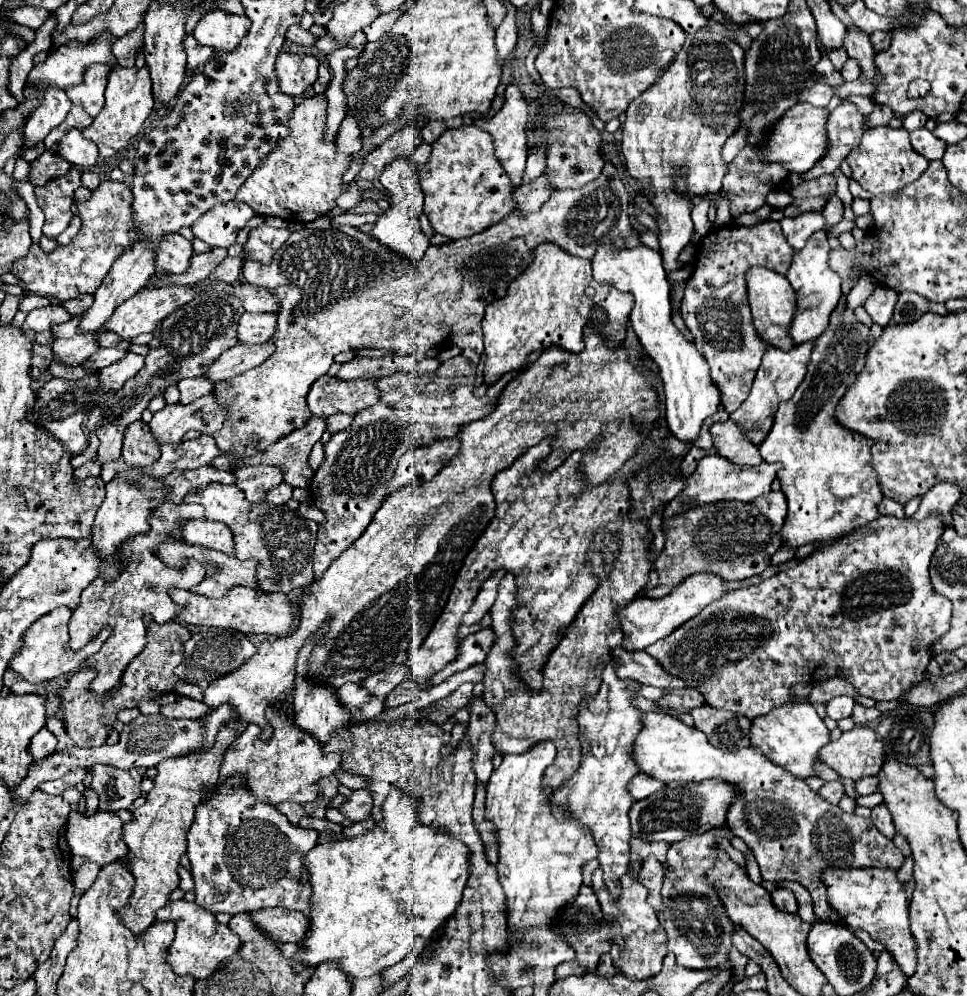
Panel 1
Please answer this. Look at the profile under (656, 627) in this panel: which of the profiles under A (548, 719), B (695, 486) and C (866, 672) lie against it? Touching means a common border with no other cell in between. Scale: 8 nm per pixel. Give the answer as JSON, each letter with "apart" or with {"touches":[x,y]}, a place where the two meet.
{"A":{"touches":[618,620]},"B":"apart","C":{"touches":[685,621]}}

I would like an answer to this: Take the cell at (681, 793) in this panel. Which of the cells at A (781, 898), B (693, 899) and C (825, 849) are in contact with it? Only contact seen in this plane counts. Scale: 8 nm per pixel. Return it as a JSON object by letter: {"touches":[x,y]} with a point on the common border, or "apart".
{"A":"apart","B":{"touches":[698,834]},"C":{"touches":[713,777]}}

